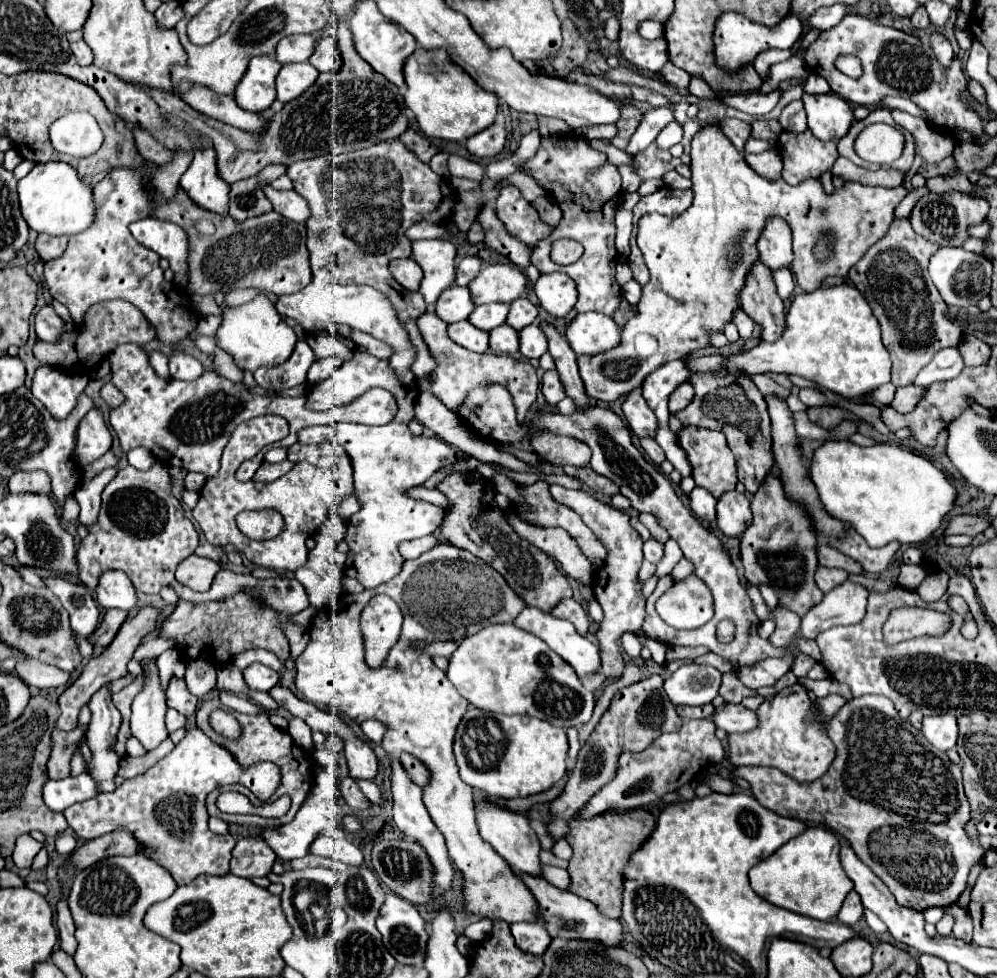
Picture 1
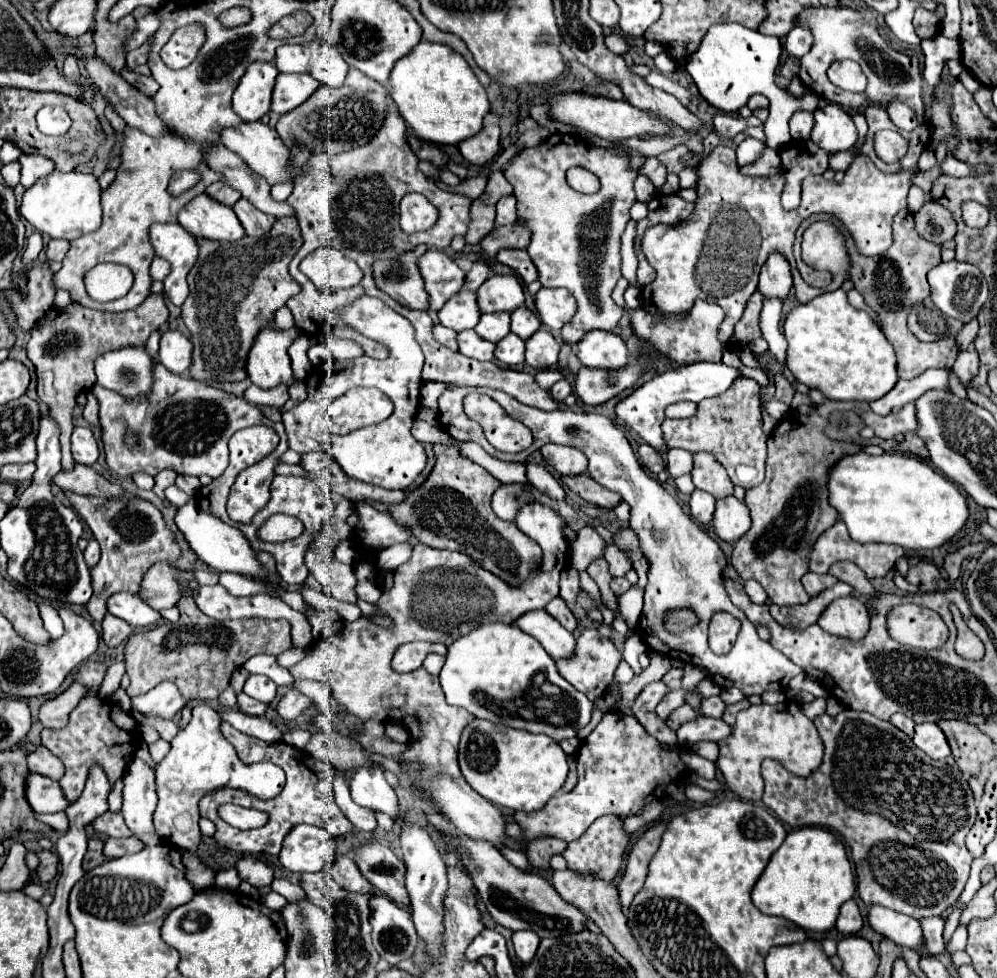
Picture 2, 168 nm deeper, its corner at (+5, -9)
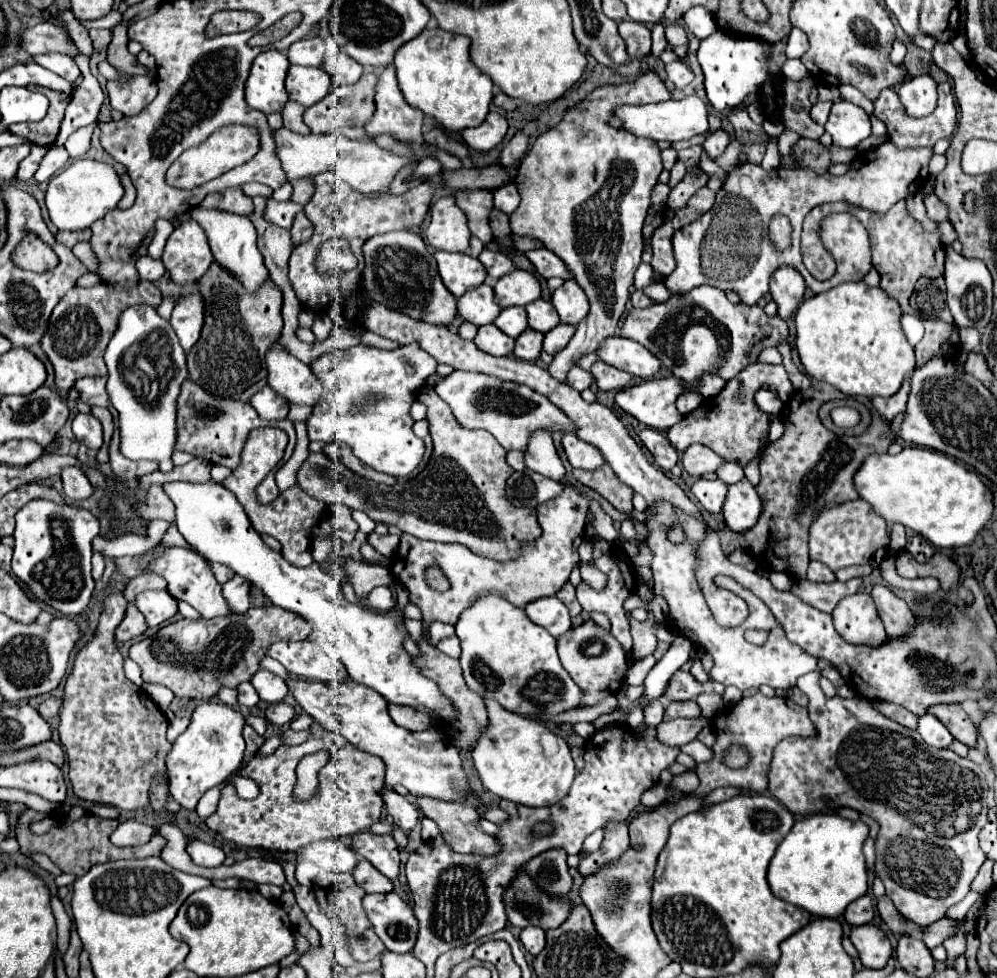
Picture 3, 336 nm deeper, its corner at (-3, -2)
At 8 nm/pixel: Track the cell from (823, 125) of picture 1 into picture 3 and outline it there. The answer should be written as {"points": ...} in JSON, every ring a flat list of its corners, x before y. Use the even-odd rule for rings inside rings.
{"points":[[833,103,829,119,825,123,825,131,833,137,833,143,837,147,857,147,863,139,871,135,869,115,853,103]]}

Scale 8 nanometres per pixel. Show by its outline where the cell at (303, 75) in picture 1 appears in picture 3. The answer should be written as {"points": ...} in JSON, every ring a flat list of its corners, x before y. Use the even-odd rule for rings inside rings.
{"points":[[291,65,285,85,287,85,289,101,297,101,303,107,311,107,329,93,331,77,321,67]]}

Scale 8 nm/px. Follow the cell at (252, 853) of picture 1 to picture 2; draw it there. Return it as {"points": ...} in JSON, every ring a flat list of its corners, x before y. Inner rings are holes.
{"points":[[245,856,237,862,235,868,239,872,239,878,249,882,255,888,265,888,265,886,271,886,271,882,273,882,273,870,257,858]]}

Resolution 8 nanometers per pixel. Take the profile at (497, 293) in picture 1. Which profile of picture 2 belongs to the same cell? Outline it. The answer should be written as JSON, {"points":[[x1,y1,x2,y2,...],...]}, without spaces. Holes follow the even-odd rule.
{"points":[[491,276,479,290,477,290,479,310,487,312,513,312,525,302,525,292,515,276]]}

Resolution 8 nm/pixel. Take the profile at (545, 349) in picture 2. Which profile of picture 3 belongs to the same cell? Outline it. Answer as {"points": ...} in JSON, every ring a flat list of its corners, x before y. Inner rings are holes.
{"points":[[559,323,559,325,553,327,549,333,545,333,545,339,543,339,543,351,547,351,549,355,559,353,559,351,569,343,569,339,573,337,573,333,575,333,575,327]]}

